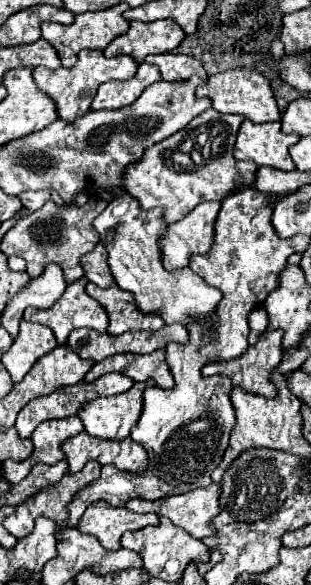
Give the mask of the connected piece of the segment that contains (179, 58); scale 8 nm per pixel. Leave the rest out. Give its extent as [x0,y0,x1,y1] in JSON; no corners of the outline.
[145,53,207,81]

